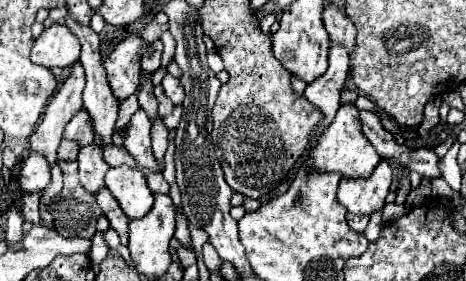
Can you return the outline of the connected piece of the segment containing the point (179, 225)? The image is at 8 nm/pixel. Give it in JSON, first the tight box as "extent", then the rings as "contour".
{"extent":[176,209,190,245],"contour":[[[176,209],[176,239],[180,239],[182,245],[190,245],[190,229],[188,229],[188,217],[184,217],[182,209]]]}

